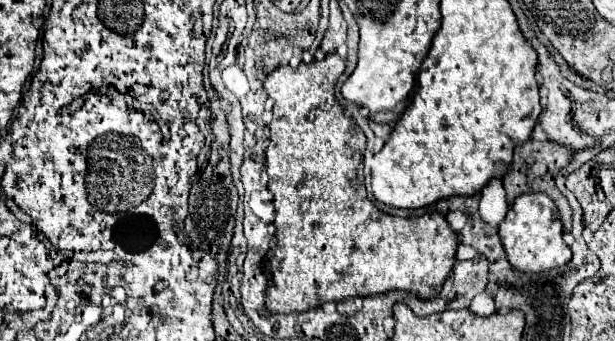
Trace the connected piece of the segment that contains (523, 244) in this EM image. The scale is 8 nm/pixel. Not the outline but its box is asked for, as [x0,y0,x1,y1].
[499,192,571,272]

